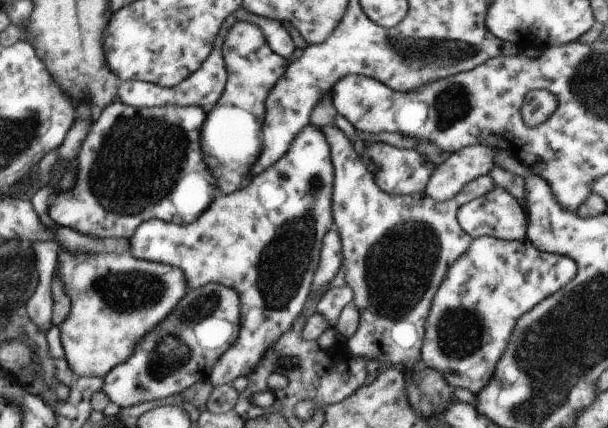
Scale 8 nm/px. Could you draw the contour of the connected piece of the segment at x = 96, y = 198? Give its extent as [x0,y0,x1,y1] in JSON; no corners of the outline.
[47,101,217,239]

